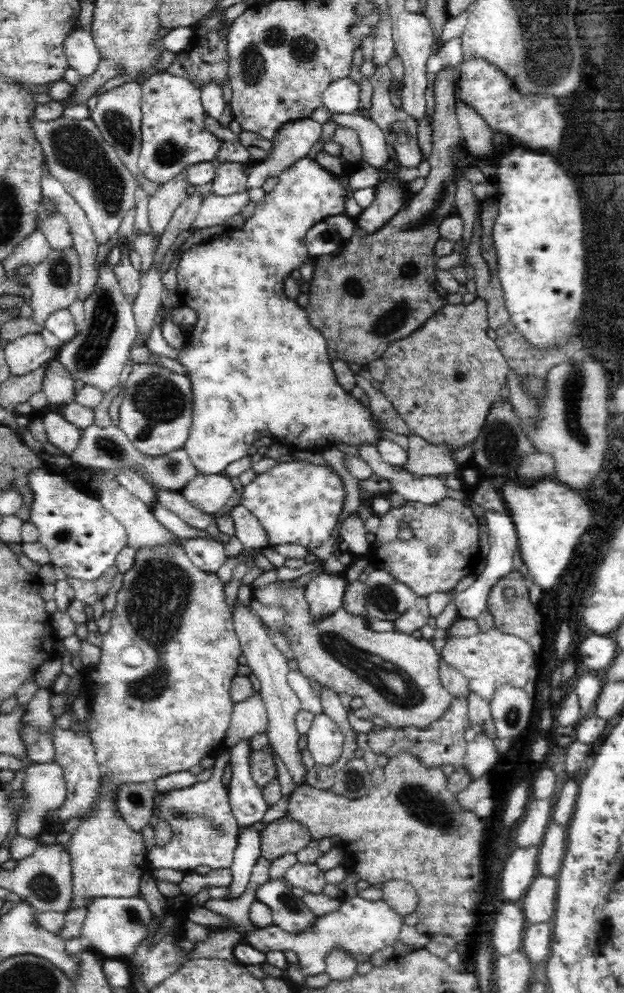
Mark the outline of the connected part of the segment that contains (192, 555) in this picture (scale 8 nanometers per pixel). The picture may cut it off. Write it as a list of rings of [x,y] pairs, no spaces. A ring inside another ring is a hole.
[[[188,538],[183,546],[194,567],[202,573],[216,573],[228,560],[224,545],[212,538]]]

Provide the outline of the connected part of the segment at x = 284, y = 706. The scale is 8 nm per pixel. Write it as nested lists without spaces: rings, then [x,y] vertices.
[[[238,602],[235,603],[235,610],[232,613],[235,634],[239,638],[241,652],[247,658],[247,665],[262,685],[260,694],[267,708],[269,744],[278,753],[280,760],[284,762],[292,780],[300,786],[307,777],[306,766],[302,761],[301,751],[298,749],[300,735],[298,735],[298,729],[294,723],[298,710],[301,710],[301,702],[287,682],[286,675],[290,671],[287,658],[274,645],[268,637],[269,635],[264,631],[263,624],[254,616],[255,612],[252,612],[250,607],[244,607]]]

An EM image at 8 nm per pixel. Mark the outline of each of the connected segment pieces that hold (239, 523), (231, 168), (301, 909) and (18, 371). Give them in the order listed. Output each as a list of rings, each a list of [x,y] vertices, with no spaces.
[[[239,504],[233,507],[230,515],[234,519],[235,536],[244,545],[246,553],[250,553],[254,549],[270,547],[264,527],[244,505]]]
[[[239,162],[219,163],[215,165],[212,189],[218,196],[228,196],[246,191],[247,175],[245,164]]]
[[[283,879],[264,882],[256,888],[256,899],[264,901],[273,914],[273,924],[290,935],[305,932],[317,920],[302,897],[294,896],[291,886]]]
[[[30,333],[10,340],[4,350],[12,376],[28,374],[46,361],[54,360],[57,354],[56,350],[46,346],[40,333]]]

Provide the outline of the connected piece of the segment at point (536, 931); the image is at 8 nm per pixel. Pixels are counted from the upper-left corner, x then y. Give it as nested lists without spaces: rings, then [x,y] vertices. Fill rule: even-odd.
[[[539,922],[526,925],[523,933],[521,951],[530,959],[532,964],[546,960],[552,940],[552,922]]]

